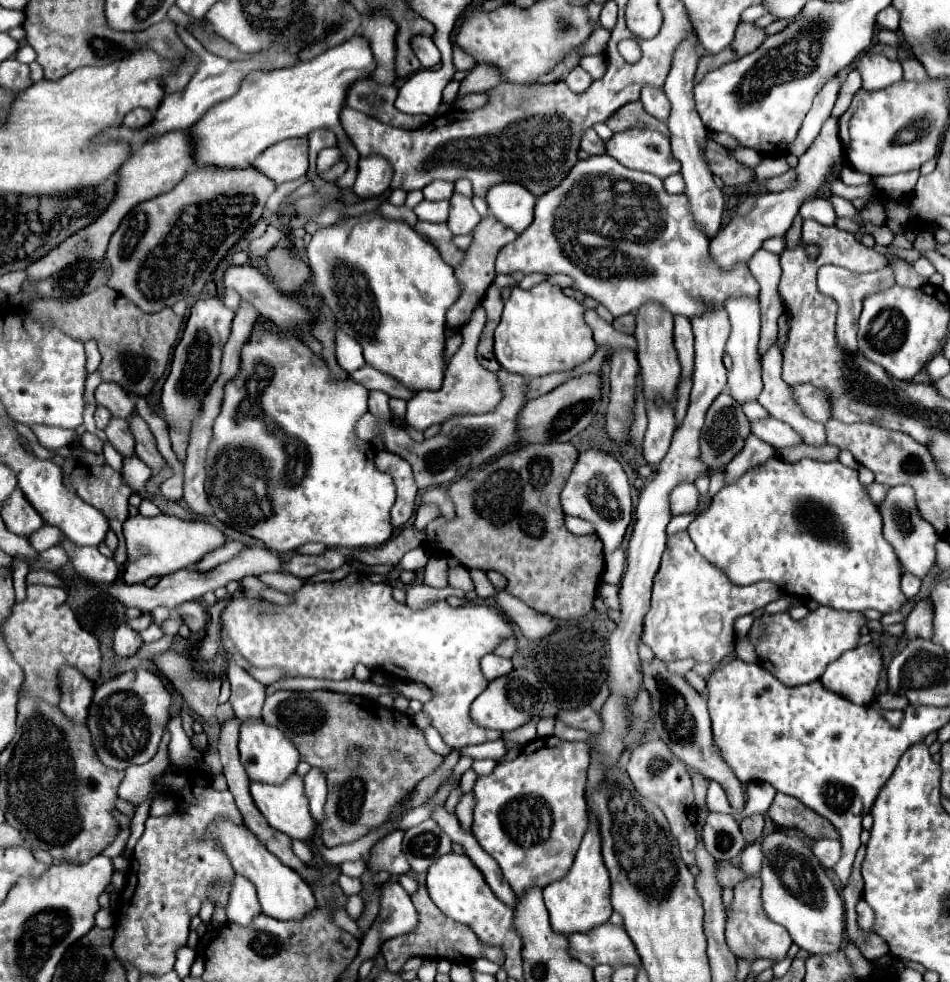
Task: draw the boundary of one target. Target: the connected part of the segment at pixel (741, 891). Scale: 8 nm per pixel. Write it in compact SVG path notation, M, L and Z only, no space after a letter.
M752 877L748 881L742 881L740 885L736 885L734 889L734 903L732 903L732 913L728 919L728 933L726 933L726 941L730 951L736 957L744 957L754 961L756 957L770 957L770 959L784 959L786 951L792 945L790 935L774 921L770 921L762 909L762 901L760 901L760 879Z

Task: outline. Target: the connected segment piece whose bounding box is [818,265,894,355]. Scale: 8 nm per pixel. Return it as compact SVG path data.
M824 265L818 269L818 291L822 295L832 297L838 303L838 323L836 323L836 341L840 345L842 351L848 351L850 355L858 353L856 347L856 321L860 317L860 309L862 309L862 301L868 293L876 293L876 289L888 289L888 285L894 285L894 277L892 277L892 269L890 265L886 265L880 271L872 271L872 273L852 273L844 267L836 267L836 265Z

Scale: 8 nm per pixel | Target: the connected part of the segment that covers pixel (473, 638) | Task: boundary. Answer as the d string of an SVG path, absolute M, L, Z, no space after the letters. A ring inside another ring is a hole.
M350 573L334 583L306 583L292 593L292 599L294 601L290 605L272 605L272 611L266 611L266 605L260 599L248 595L236 595L226 605L222 613L222 631L226 631L236 653L240 653L252 667L278 667L284 671L286 679L350 679L354 675L354 667L362 663L368 669L386 671L384 675L388 677L428 685L434 691L434 699L424 707L424 713L430 715L432 727L438 729L450 747L466 747L500 739L502 733L478 729L468 717L470 703L488 685L480 671L480 659L504 641L504 637L512 637L512 623L494 607L476 603L452 607L446 601L432 601L422 609L412 609L392 597L390 583L372 583L360 573Z

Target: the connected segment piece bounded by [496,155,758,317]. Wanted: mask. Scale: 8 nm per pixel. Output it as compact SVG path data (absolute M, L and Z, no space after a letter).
M594 155L594 157L588 157L584 161L578 161L570 173L564 177L564 181L560 181L560 185L556 185L554 189L550 189L548 193L542 193L538 199L536 199L536 209L534 209L534 221L530 223L530 227L526 231L522 231L518 235L516 241L504 245L500 251L498 251L498 257L496 257L496 273L516 273L516 271L522 271L522 273L544 273L544 275L550 275L550 273L564 273L564 275L570 275L574 279L574 289L582 291L586 297L592 297L596 299L600 305L604 305L614 317L620 317L620 315L626 315L626 313L636 313L636 309L644 303L644 301L656 301L660 305L664 305L670 313L674 315L686 315L686 317L694 317L698 313L702 313L706 309L706 303L710 305L716 305L716 307L722 307L726 299L730 297L736 297L736 295L748 295L748 297L758 297L758 285L756 285L756 279L750 275L748 271L748 265L746 263L740 263L736 265L732 271L720 271L716 265L712 265L710 257L708 257L708 245L706 245L706 233L696 225L694 217L692 217L692 211L690 211L690 201L688 197L682 193L682 195L670 195L664 187L662 187L662 181L656 177L656 175L650 175L650 173L642 173L642 171L634 171L634 169L628 169L624 165L620 165L614 157L608 157L608 155Z

